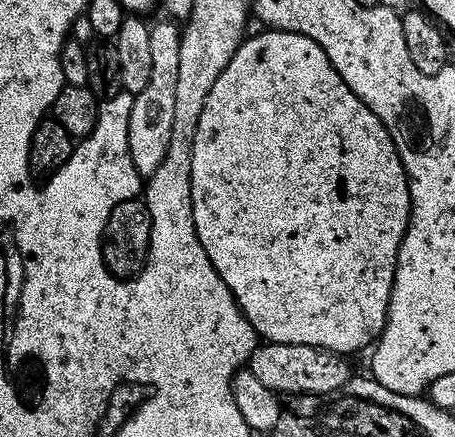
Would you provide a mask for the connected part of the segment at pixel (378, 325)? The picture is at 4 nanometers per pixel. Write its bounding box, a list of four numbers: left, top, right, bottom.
[191,28,413,355]

